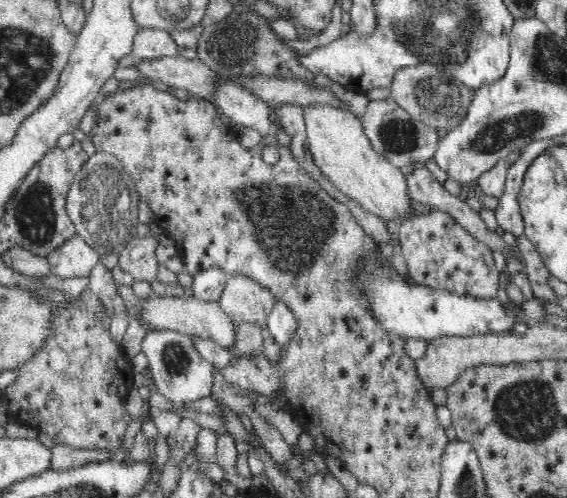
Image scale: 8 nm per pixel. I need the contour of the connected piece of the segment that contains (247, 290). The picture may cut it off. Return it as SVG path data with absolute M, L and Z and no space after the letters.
M231 274L218 302L228 316L240 319L244 316L266 318L276 300L267 288L250 279L250 276Z

